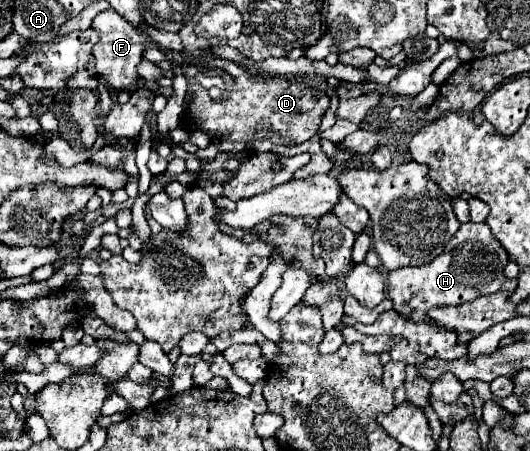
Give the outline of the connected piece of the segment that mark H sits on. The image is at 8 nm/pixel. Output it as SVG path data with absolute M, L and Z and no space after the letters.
M467 222L463 224L451 242L445 246L443 254L437 256L427 266L409 266L389 272L387 292L395 304L395 310L401 316L409 316L411 320L431 322L427 318L427 310L433 306L455 306L477 296L495 294L505 282L503 268L509 262L503 246L493 238L487 224Z

